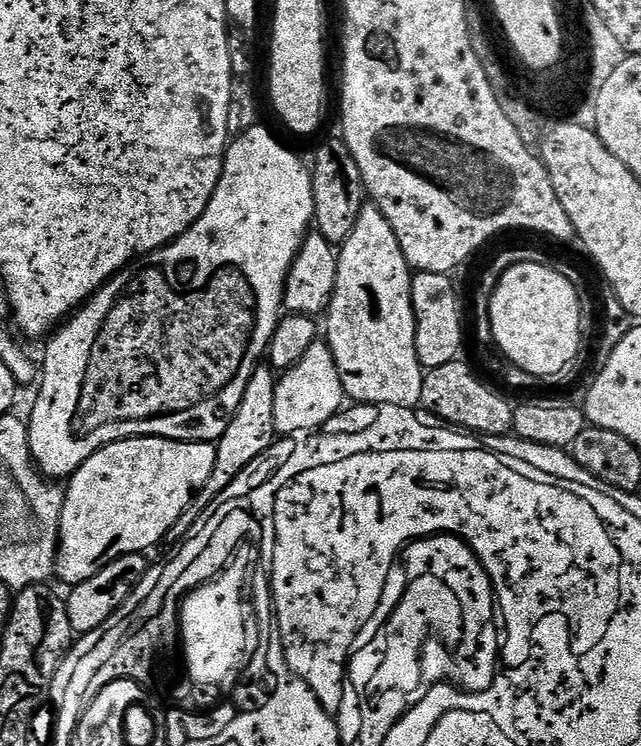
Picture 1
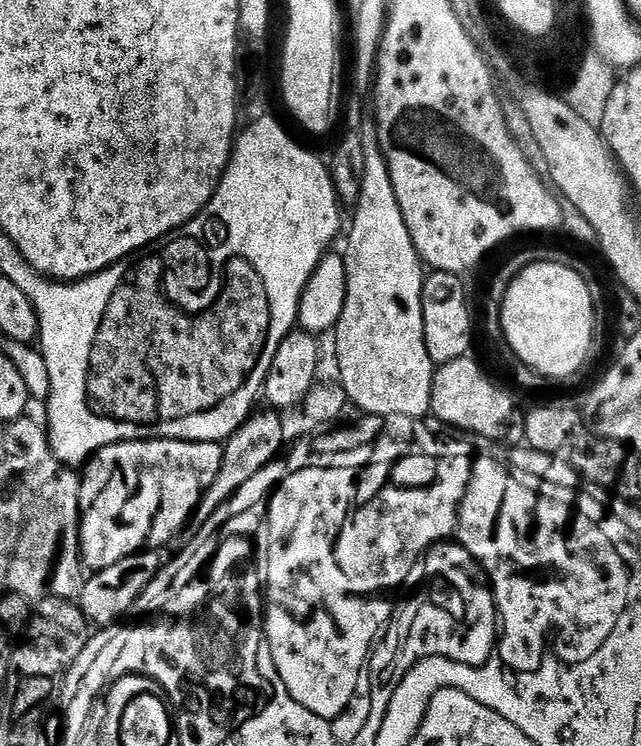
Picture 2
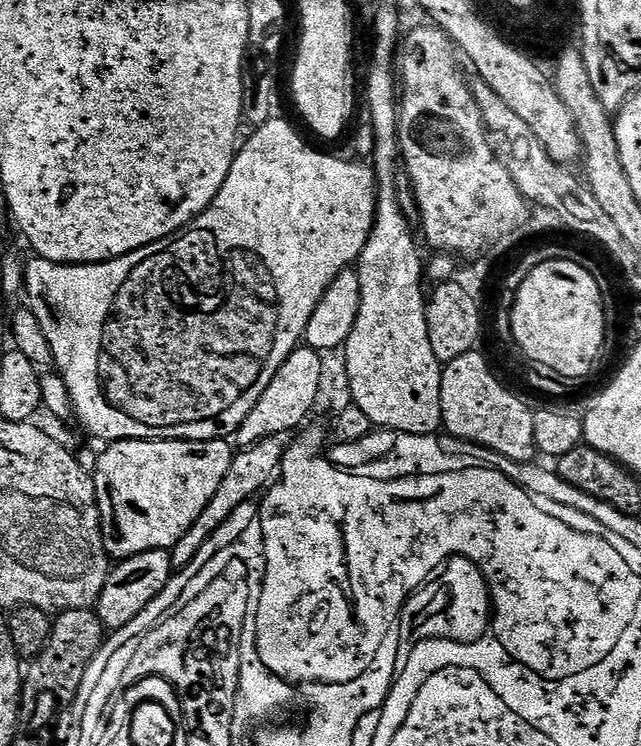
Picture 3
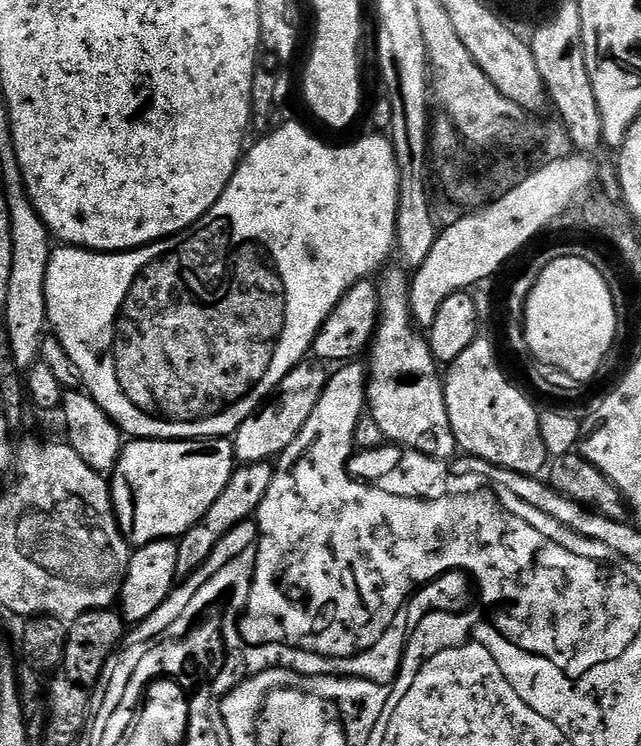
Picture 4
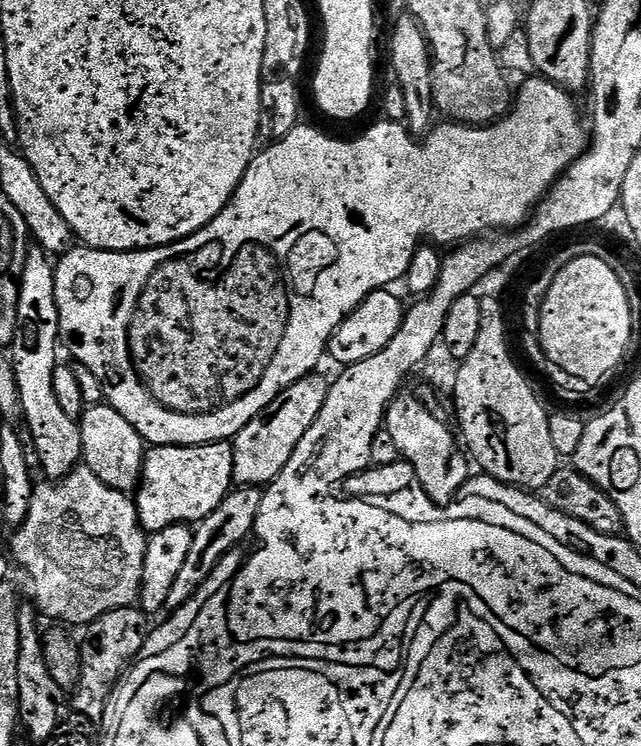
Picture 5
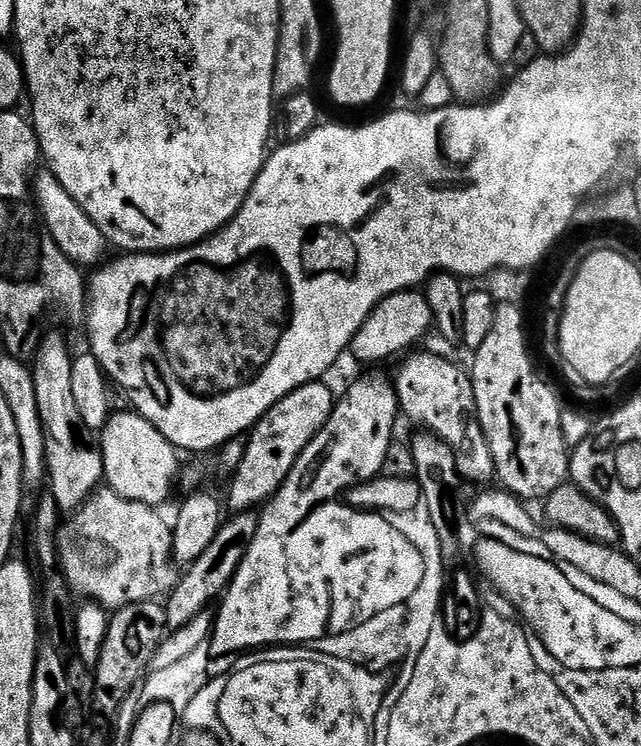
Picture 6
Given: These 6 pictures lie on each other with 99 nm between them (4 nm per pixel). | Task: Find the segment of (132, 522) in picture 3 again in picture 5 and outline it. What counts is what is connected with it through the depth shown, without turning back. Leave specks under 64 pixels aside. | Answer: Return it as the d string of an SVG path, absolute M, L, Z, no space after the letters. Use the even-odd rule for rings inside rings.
M228 442L149 447L144 458L144 475L134 492L140 527L145 533L155 534L166 526L192 526L205 520L232 491L233 466L232 445Z

